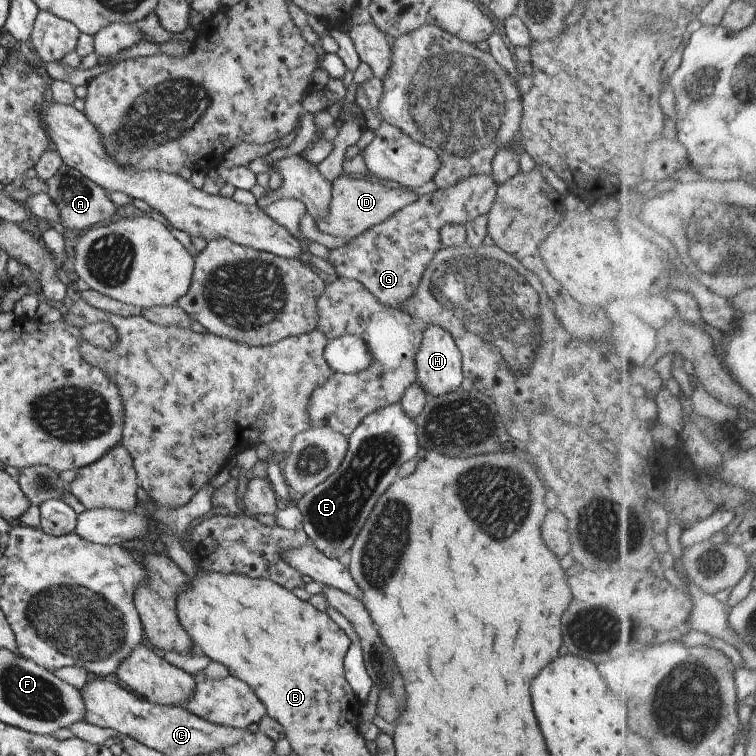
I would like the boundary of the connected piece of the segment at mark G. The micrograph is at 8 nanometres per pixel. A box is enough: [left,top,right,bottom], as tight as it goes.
[327,174,496,312]

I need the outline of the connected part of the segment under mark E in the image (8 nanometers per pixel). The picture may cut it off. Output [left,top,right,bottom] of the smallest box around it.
[295,401,419,559]

